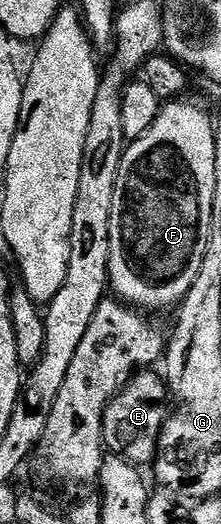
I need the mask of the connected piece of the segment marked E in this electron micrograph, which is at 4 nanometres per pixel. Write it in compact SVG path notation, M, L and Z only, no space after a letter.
M140 370L123 385L123 389L116 394L107 404L107 409L103 415L103 446L110 455L119 456L123 460L128 460L130 464L136 466L150 465L155 459L155 451L159 448L159 435L163 429L163 424L169 415L169 389L164 377L155 373L155 370Z

